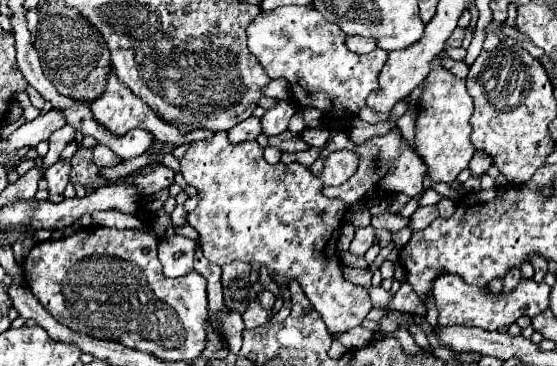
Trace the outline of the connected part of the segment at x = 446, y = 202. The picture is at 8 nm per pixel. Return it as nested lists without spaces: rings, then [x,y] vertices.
[[[443,198],[438,204],[439,216],[442,218],[449,218],[456,210],[457,202],[449,198]]]

